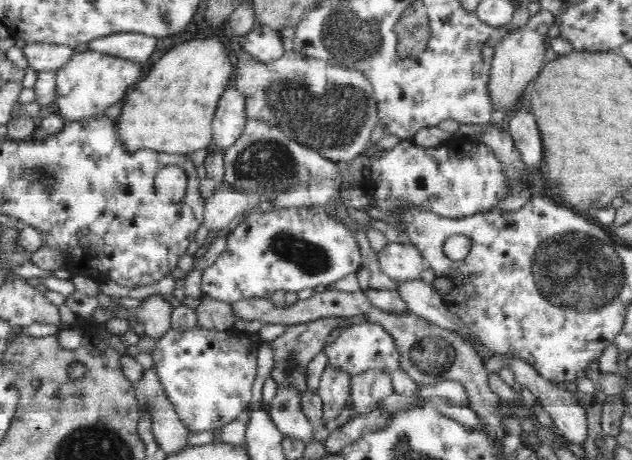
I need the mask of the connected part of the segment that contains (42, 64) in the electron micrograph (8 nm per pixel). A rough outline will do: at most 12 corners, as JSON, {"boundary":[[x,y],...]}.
{"boundary":[[29,44],[24,55],[35,72],[56,71],[75,54],[59,44]]}

